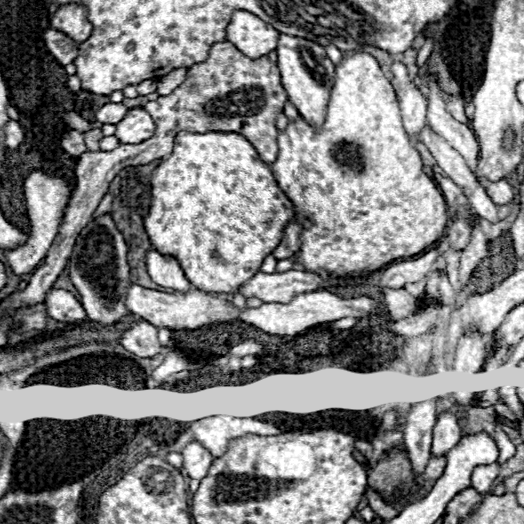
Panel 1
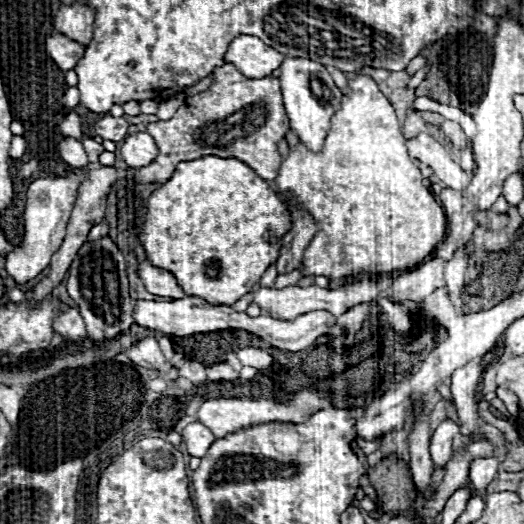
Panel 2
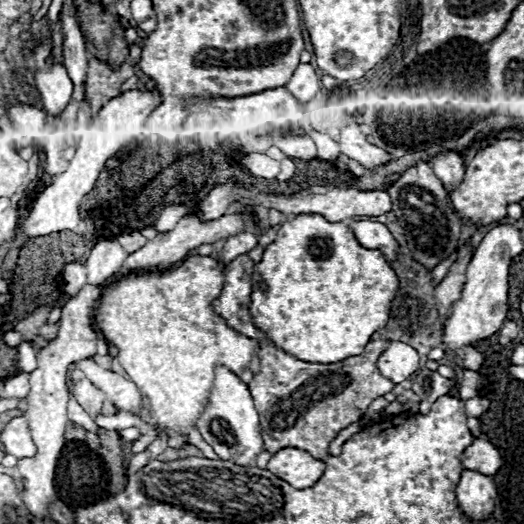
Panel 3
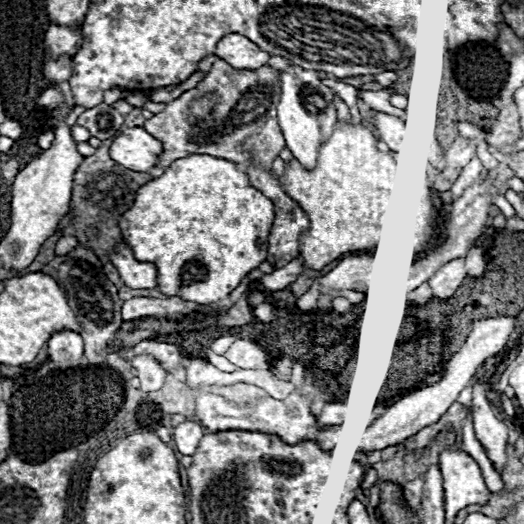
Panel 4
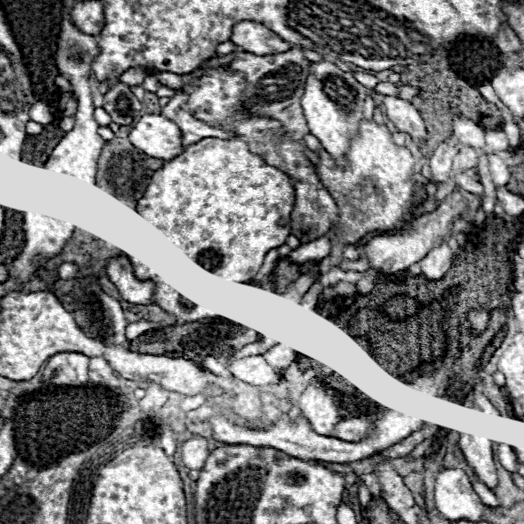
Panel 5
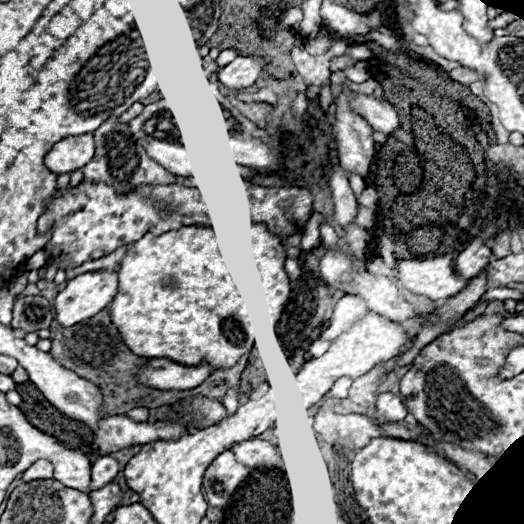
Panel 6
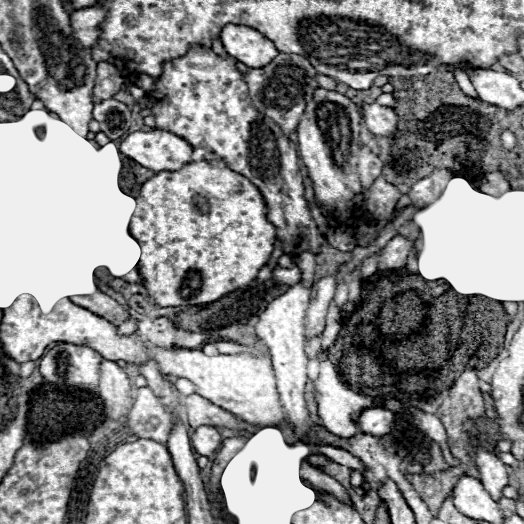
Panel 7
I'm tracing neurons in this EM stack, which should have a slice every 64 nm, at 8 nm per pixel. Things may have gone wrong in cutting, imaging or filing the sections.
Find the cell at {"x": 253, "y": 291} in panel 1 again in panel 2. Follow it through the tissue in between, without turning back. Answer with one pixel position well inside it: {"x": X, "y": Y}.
{"x": 288, "y": 304}

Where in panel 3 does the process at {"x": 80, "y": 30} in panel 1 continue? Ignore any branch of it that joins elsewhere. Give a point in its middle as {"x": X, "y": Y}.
{"x": 476, "y": 495}

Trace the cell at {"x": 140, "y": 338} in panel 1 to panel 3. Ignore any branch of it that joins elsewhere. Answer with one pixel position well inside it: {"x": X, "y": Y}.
{"x": 352, "y": 143}

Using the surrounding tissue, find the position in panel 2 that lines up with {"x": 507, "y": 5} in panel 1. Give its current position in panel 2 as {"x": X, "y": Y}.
{"x": 507, "y": 20}

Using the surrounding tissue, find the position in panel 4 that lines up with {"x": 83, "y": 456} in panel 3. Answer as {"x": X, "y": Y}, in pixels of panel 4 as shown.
{"x": 475, "y": 87}

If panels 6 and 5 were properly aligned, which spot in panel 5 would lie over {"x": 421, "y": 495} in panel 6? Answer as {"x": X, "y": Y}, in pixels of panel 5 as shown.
{"x": 139, "y": 523}

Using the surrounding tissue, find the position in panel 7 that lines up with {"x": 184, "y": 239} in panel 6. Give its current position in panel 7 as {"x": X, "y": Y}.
{"x": 247, "y": 193}

